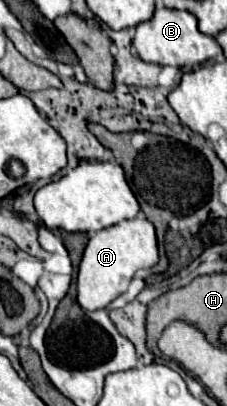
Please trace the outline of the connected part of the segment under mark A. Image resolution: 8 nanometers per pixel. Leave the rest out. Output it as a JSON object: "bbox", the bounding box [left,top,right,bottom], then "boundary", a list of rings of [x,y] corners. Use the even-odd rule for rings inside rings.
{"bbox":[77,217,157,309],"boundary":[[[145,217],[121,221],[91,235],[77,275],[77,301],[81,309],[105,309],[119,297],[139,269],[151,269],[157,263],[157,237],[155,227]]]}

